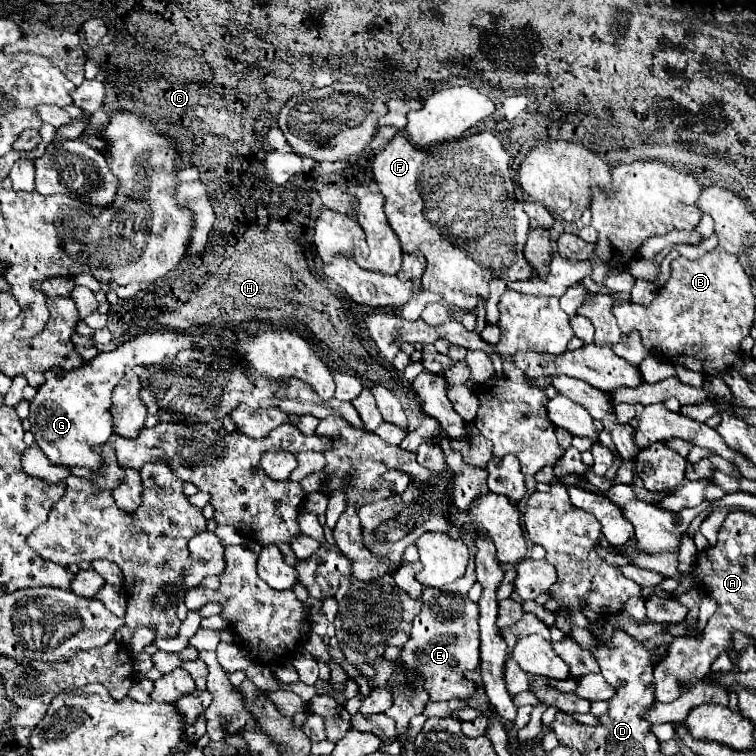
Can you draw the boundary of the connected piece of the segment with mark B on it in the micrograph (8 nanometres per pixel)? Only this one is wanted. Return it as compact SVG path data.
M721 246L707 252L701 260L695 262L683 256L673 260L671 278L663 288L655 292L655 298L649 306L641 306L635 302L613 304L613 316L617 318L623 334L631 334L633 330L637 330L641 334L641 340L645 342L645 350L649 350L653 356L659 356L661 360L667 360L685 370L701 372L703 376L713 376L713 372L725 372L735 366L735 362L741 358L741 340L749 334L749 328L755 322L753 314L755 298L751 294L749 276L745 274L737 258L721 250Z

